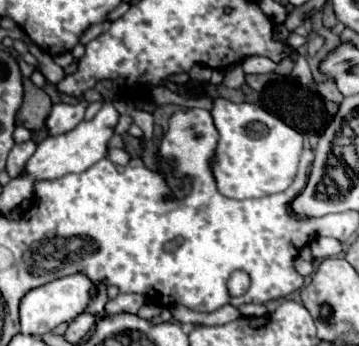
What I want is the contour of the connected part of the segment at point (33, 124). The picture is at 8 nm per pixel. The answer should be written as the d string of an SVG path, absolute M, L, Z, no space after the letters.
M23 79L23 85L25 85L25 99L23 99L23 105L21 105L15 121L17 121L17 125L27 127L29 131L43 129L53 103L43 89L39 89L31 83L31 79Z

